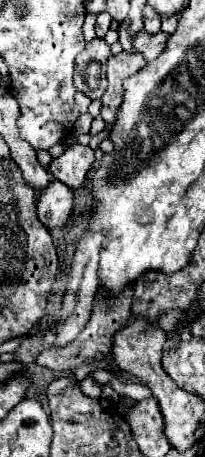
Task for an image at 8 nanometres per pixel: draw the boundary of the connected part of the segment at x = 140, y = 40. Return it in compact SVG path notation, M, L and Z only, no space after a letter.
M142 29L140 33L134 35L132 45L136 47L136 51L140 51L144 55L146 61L154 61L166 49L166 41L168 41L168 33L158 31L156 35L150 35Z

